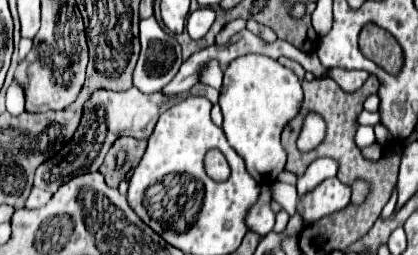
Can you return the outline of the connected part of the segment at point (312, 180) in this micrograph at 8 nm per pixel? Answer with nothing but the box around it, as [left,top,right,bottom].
[298,157,338,195]

